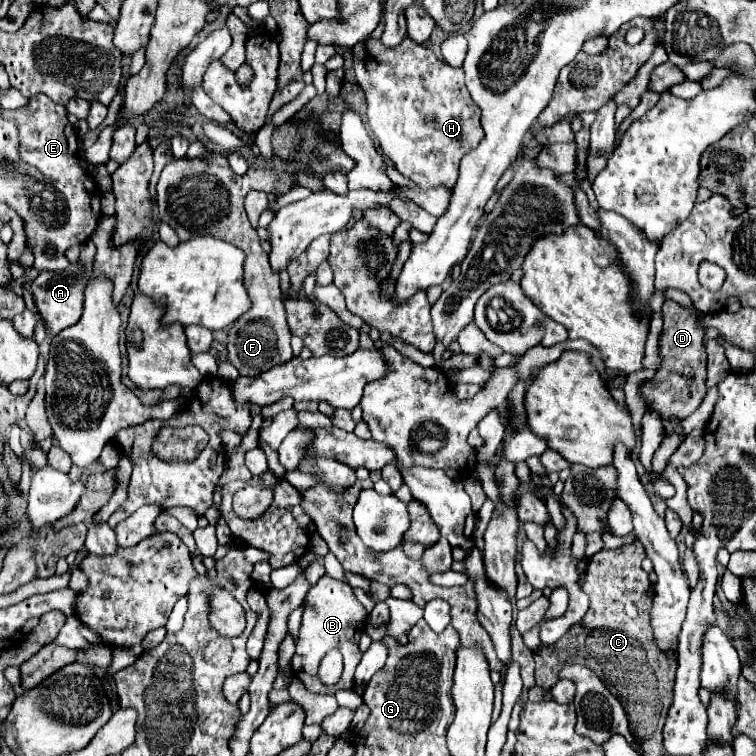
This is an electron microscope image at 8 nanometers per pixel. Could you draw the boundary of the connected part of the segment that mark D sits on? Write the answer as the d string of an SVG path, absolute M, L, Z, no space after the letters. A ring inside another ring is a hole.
M664 301L662 305L662 319L664 319L664 327L660 333L660 367L656 369L656 375L652 381L646 381L640 389L646 405L654 411L660 413L662 421L664 421L664 429L668 435L672 433L682 433L682 429L674 429L670 423L670 417L680 417L686 419L688 415L692 415L704 395L706 395L706 351L704 351L704 327L698 321L696 311L676 303L676 301ZM684 367L692 369L692 377L684 377L682 371Z

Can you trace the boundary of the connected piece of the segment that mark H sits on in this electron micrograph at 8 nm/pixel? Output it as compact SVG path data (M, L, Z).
M368 37L352 47L354 55L354 71L356 81L366 93L368 101L368 127L380 143L380 149L394 161L396 169L412 179L420 189L432 187L448 187L452 189L458 179L458 165L460 159L472 151L484 137L480 125L480 107L468 95L464 83L464 69L450 67L444 59L436 57L424 45L414 41L402 41L396 47L386 47L380 39Z

